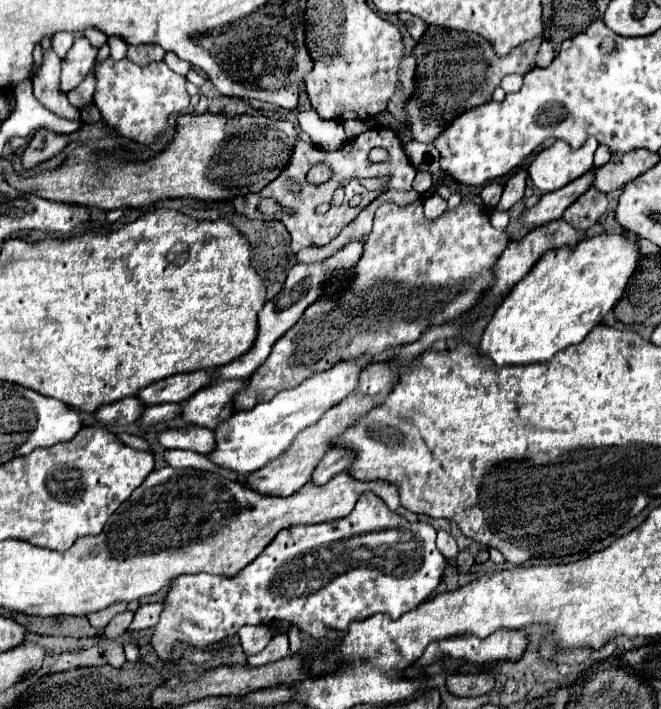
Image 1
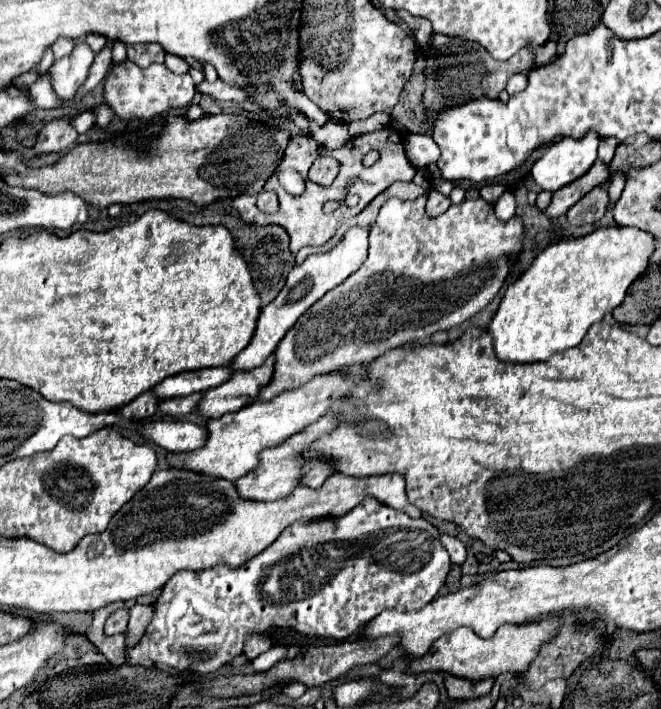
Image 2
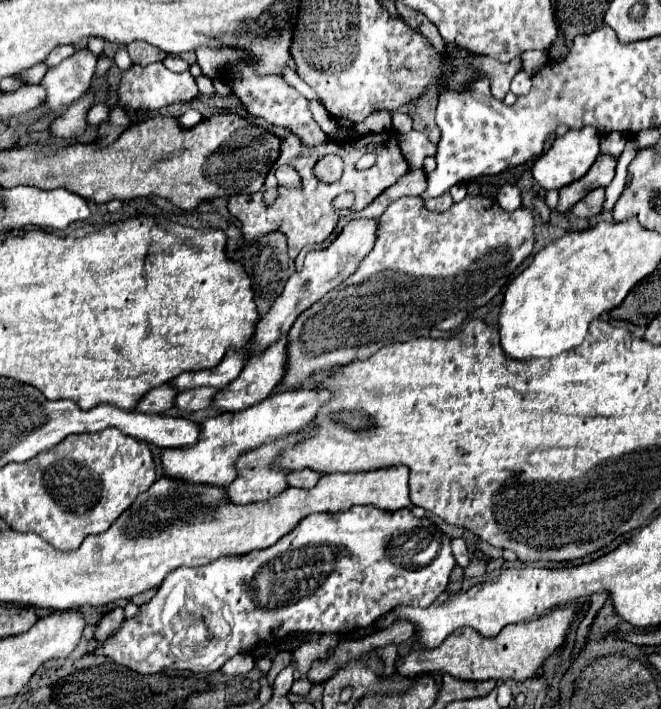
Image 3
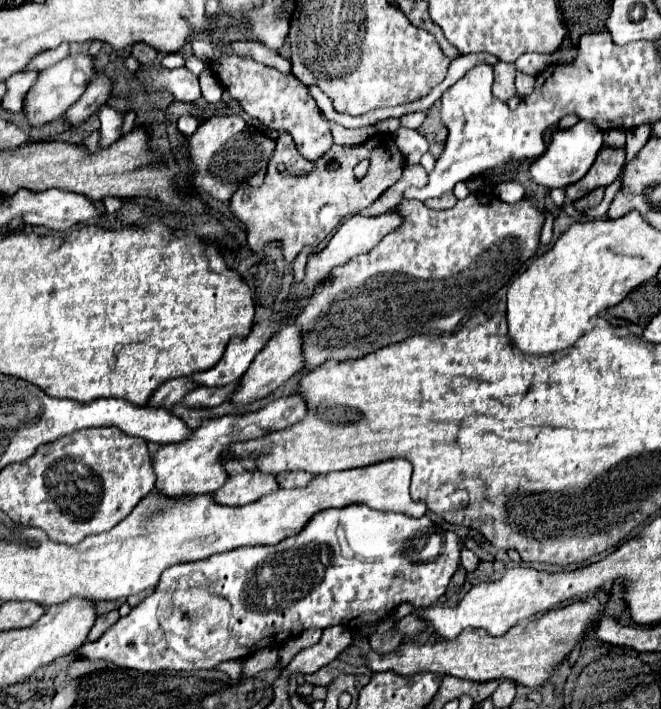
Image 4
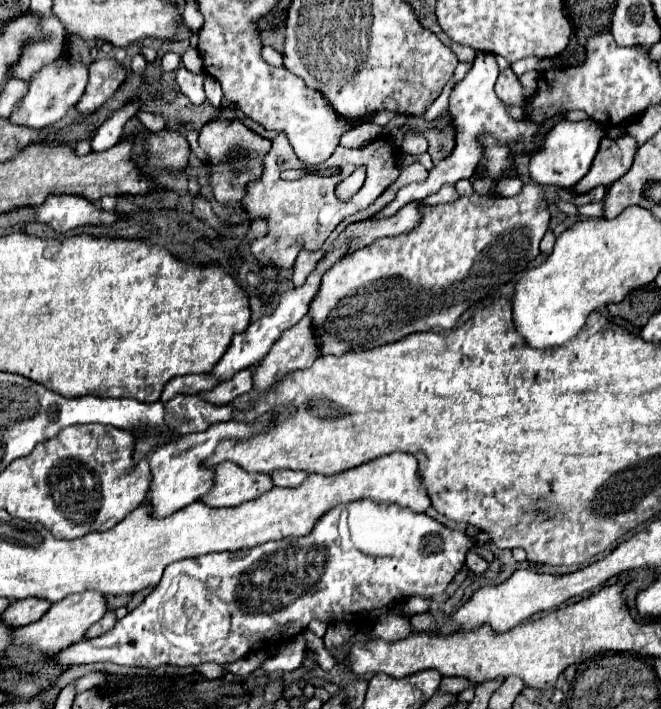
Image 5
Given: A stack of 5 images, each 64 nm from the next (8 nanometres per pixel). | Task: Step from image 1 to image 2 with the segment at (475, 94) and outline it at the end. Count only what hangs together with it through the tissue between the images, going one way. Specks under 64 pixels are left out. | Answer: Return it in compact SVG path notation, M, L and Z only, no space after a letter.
M434 34L432 46L424 54L424 58L426 58L426 76L428 76L428 80L426 80L428 88L424 92L424 100L426 100L426 104L430 104L426 108L430 108L432 120L442 110L442 106L448 106L452 102L472 100L472 98L478 98L480 94L498 98L498 94L506 88L506 82L512 74L532 70L532 50L530 48L522 48L510 60L498 62L484 48L480 48L472 42L464 42L460 38L448 38L448 36L440 36L440 34Z

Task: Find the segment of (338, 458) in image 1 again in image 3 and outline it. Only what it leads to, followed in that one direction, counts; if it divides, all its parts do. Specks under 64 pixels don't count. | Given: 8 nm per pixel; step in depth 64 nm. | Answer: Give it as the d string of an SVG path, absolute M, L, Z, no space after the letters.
M296 470L288 472L288 486L300 486L300 488L314 488L316 482L320 480L320 472L312 470Z

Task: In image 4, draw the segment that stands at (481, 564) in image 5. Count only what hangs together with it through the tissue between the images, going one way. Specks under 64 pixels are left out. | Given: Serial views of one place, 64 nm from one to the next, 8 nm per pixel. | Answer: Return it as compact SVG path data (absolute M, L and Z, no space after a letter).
M462 548L462 566L464 566L468 572L472 572L472 570L478 568L478 564L480 564L480 558L478 558L474 552L470 552L468 548Z

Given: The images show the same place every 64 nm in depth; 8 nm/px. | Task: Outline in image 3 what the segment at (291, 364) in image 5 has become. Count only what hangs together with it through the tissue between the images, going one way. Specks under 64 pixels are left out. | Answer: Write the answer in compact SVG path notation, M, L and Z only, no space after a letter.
M282 336L280 340L276 340L276 344L272 344L272 348L268 348L268 352L260 352L260 356L256 356L256 360L248 360L242 374L214 396L214 406L228 410L228 412L240 412L240 410L268 398L274 392L274 388L280 384L280 380L284 378L284 372L286 372L286 356L288 356L286 340L288 338Z

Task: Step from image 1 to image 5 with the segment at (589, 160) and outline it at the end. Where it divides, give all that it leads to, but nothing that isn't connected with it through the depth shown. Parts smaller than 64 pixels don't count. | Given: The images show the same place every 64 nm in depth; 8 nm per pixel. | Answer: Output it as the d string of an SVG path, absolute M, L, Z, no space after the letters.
M560 120L542 140L542 144L532 152L530 160L530 176L538 184L546 186L562 186L562 188L572 188L576 186L586 172L590 170L590 164L598 152L598 144L604 136L602 124L596 124L596 120L582 120L582 122L570 122L570 120Z

